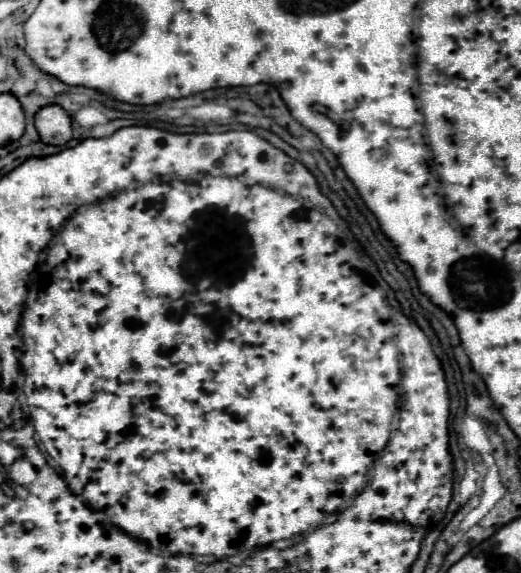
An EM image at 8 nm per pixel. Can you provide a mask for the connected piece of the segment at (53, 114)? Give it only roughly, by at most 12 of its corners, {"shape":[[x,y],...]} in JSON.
{"shape":[[61,105],[35,115],[43,143],[65,145],[71,139],[71,115]]}

